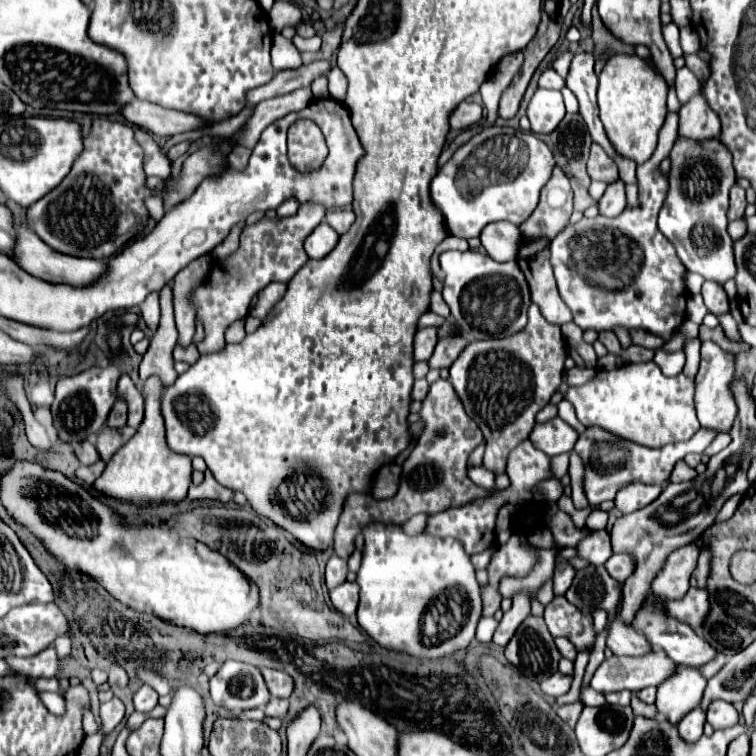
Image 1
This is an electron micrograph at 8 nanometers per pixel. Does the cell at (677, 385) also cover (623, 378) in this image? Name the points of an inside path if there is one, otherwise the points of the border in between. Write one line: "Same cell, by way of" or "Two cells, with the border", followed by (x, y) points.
Same cell, by way of (650, 381)

